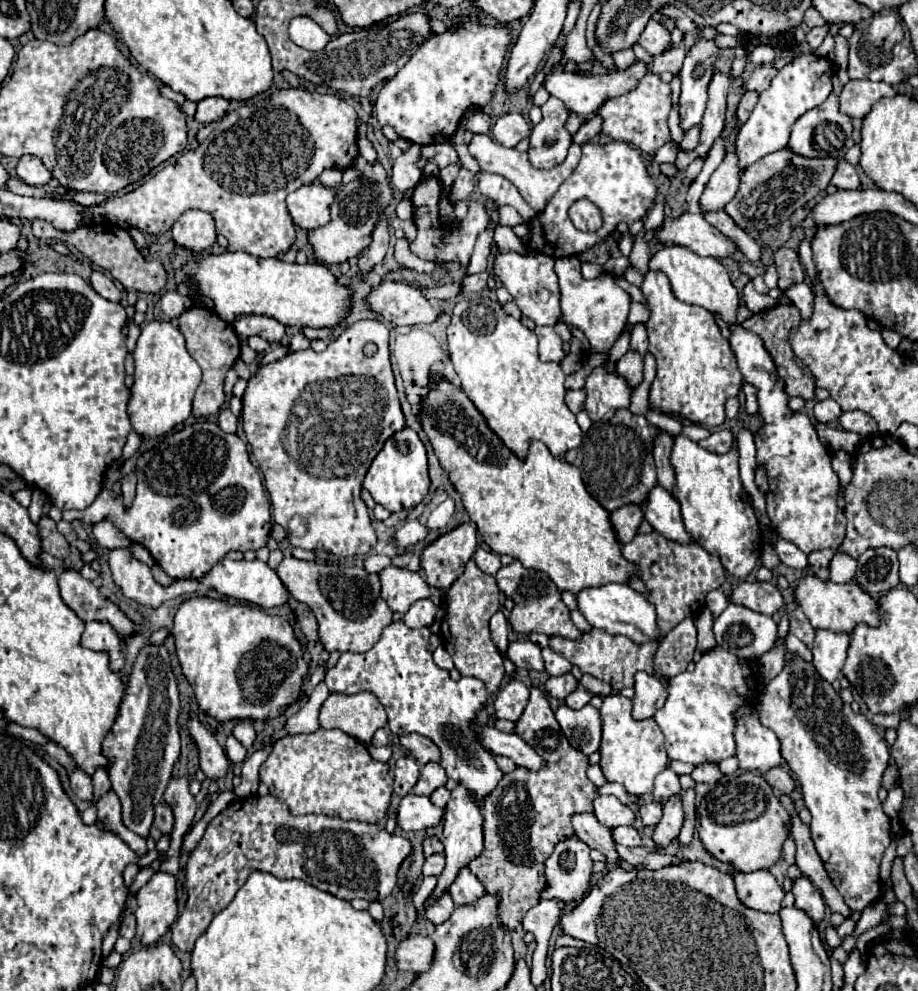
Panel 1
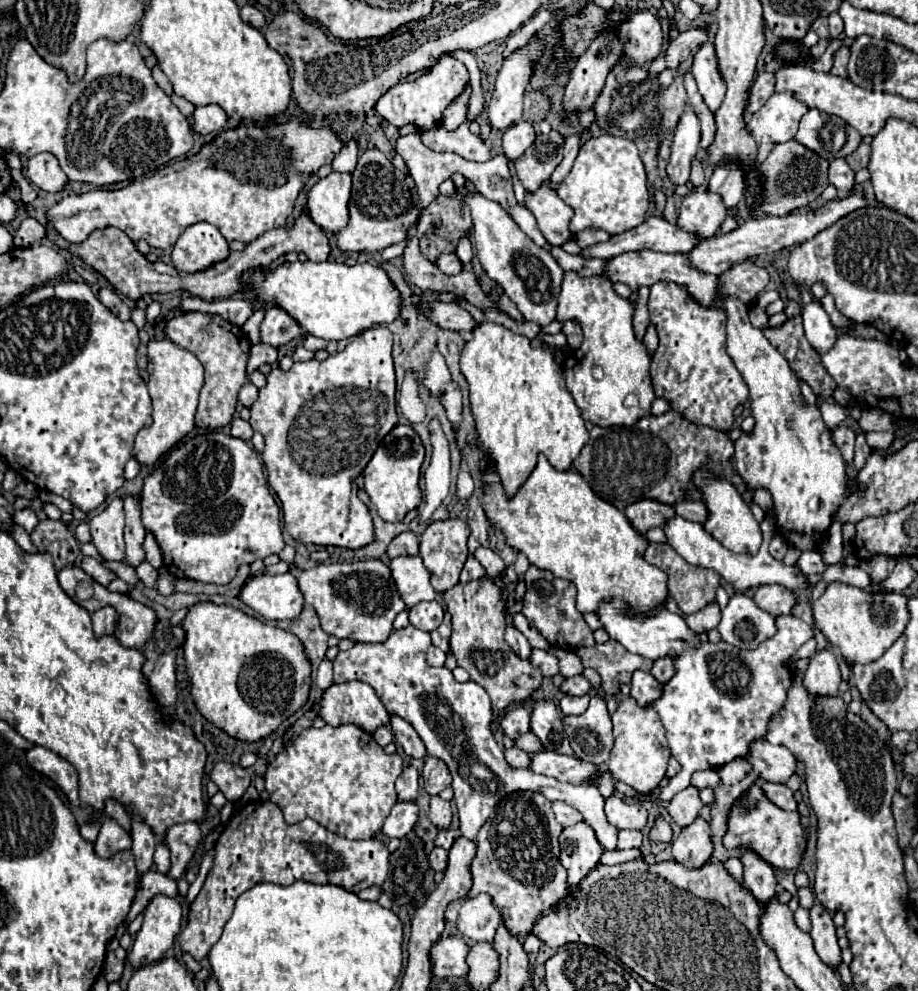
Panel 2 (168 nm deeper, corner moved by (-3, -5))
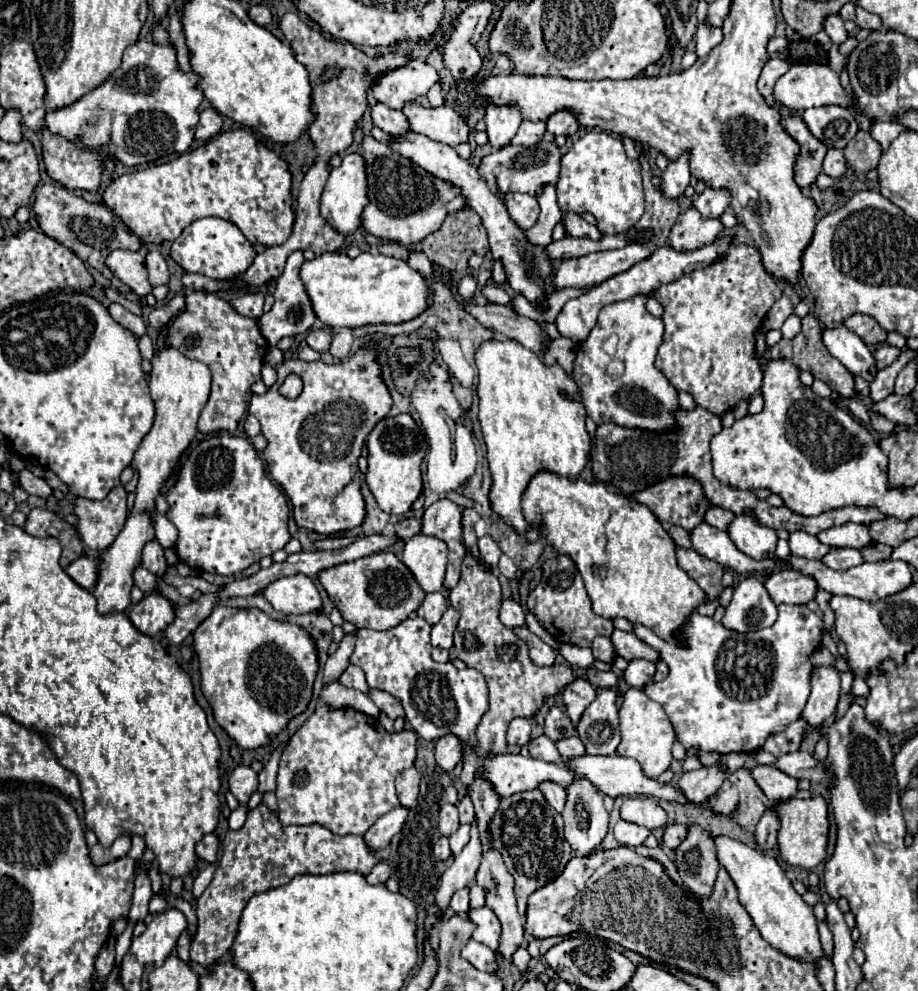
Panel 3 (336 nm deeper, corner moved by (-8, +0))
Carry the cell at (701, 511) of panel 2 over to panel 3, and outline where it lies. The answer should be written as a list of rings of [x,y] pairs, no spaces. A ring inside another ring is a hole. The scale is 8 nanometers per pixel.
[[[710,507],[706,513],[704,513],[704,521],[708,525],[714,525],[718,529],[726,529],[728,523],[732,521],[734,513],[732,511],[726,511],[726,509],[720,509],[720,507]]]

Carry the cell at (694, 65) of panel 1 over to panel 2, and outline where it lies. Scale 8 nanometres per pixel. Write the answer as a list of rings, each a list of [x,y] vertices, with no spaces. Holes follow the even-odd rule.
[[[685,110],[673,134],[671,158],[667,162],[667,178],[675,186],[685,184],[689,180],[689,170],[691,170],[691,162],[697,156],[699,140],[701,140],[699,118],[693,110]]]

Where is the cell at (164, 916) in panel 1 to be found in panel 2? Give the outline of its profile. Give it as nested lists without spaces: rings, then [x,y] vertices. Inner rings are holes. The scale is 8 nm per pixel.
[[[157,894],[145,908],[145,920],[129,952],[129,964],[133,968],[157,962],[173,946],[175,936],[181,930],[181,902]]]

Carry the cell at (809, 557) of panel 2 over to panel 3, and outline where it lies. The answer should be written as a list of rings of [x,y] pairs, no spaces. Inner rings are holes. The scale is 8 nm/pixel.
[[[832,549],[822,557],[822,563],[830,569],[850,569],[854,565],[862,565],[864,557],[858,549]]]

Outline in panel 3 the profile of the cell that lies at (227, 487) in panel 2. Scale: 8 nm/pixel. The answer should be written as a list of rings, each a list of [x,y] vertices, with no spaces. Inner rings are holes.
[[[226,431],[214,433],[200,441],[182,463],[176,483],[166,493],[168,521],[178,529],[174,551],[178,559],[194,571],[208,571],[216,575],[238,575],[264,555],[272,555],[290,541],[288,533],[288,503],[280,487],[266,477],[264,463],[258,451],[246,437],[236,437]]]

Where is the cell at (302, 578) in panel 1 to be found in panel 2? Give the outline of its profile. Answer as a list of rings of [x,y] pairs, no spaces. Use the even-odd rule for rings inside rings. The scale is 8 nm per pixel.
[[[363,560],[355,564],[319,564],[315,568],[297,572],[297,580],[305,596],[305,604],[315,608],[321,620],[321,628],[337,638],[349,638],[353,642],[375,642],[375,644],[385,642],[393,632],[395,616],[407,610],[405,602],[397,592],[393,576],[391,576],[391,592],[389,592],[389,566],[383,560]]]

